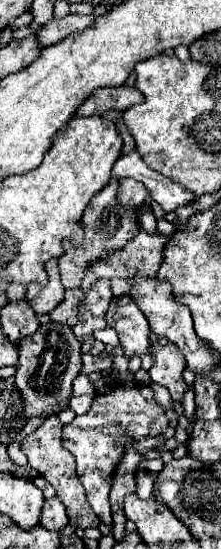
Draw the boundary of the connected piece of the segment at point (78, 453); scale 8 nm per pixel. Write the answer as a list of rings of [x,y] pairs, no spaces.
[[[147,384],[137,386],[117,386],[107,394],[97,394],[87,414],[75,416],[71,424],[63,428],[63,446],[77,460],[77,474],[87,490],[87,502],[99,516],[103,524],[111,524],[111,506],[109,506],[109,480],[113,466],[123,454],[125,440],[139,440],[143,436],[157,436],[163,428],[169,426],[165,410],[153,400],[153,390]]]

